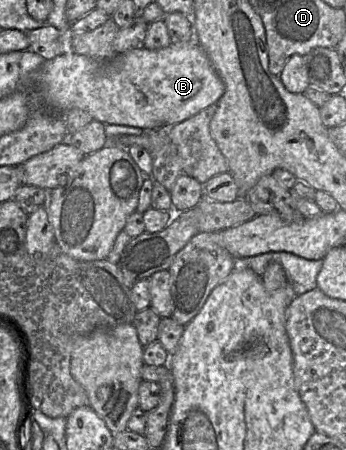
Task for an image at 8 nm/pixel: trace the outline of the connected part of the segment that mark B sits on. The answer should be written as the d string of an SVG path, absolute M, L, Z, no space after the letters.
M195 39L171 43L165 48L156 50L145 47L132 49L102 61L68 50L51 60L46 60L39 75L43 84L44 101L50 108L58 112L77 108L89 113L93 119L105 125L132 126L144 131L180 123L208 106L216 104L225 91L224 83Z

